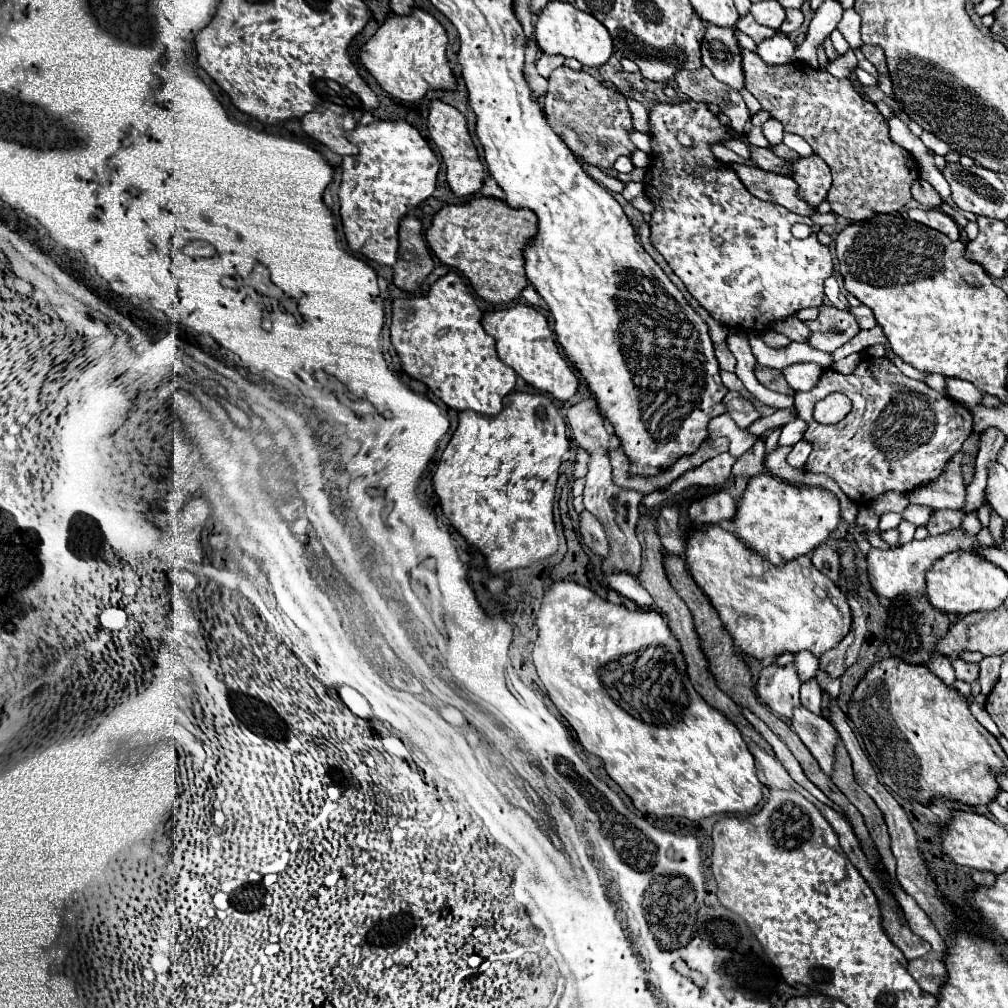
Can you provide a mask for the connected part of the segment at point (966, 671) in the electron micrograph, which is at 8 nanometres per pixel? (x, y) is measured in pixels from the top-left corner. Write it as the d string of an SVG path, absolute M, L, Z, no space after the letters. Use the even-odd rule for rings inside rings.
M961 658L953 660L953 668L955 668L957 678L965 682L973 682L979 676L979 664L969 664L969 662L963 662Z

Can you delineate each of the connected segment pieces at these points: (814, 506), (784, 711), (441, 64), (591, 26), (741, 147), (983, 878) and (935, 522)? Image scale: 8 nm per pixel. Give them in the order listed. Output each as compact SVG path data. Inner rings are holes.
M769 472L749 480L747 490L737 506L737 516L727 522L727 530L751 546L771 564L785 564L799 556L811 554L839 526L841 510L835 494L821 488L799 488Z
M771 664L761 670L759 682L757 682L757 696L775 714L791 718L793 708L801 706L799 688L801 688L801 680L793 664L789 666Z
M415 8L411 16L389 16L377 30L377 34L361 48L361 62L367 72L379 82L379 86L393 98L403 102L421 102L427 90L455 90L457 80L449 68L447 56L447 32L445 28L425 10Z
M549 2L535 22L535 40L541 52L545 54L561 54L565 58L575 58L583 66L599 68L603 66L613 54L613 40L607 34L607 28L597 22L591 14L577 10L573 4L567 2Z
M733 138L733 140L729 140L725 146L727 146L727 148L731 148L733 152L737 152L737 154L739 154L739 156L743 156L743 158L751 158L751 150L749 150L749 146L747 146L743 140Z
M973 870L971 876L973 876L973 882L975 882L977 886L993 886L993 884L995 884L995 874L991 874L991 872Z
M935 510L931 514L927 530L929 530L931 536L943 534L943 532L949 532L949 530L957 528L961 524L961 520L963 520L961 510Z

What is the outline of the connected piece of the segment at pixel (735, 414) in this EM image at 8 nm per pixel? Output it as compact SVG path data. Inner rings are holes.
M729 392L723 402L727 404L727 414L735 420L735 424L739 428L749 428L755 420L761 418L761 414L757 410L753 410L753 404L749 400L745 400L741 394Z

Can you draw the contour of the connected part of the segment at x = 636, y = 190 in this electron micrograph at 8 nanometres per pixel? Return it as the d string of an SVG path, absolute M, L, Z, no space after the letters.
M632 181L626 183L622 195L626 200L631 200L631 198L645 195L643 183Z

